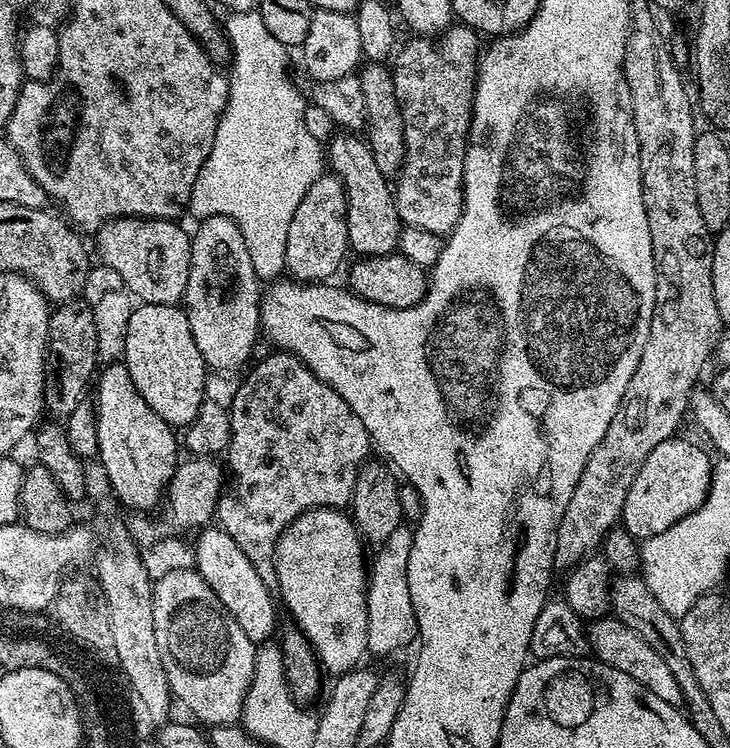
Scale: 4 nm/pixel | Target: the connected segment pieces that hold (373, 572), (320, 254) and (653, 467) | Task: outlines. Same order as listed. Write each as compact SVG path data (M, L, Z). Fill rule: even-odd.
M400 523L398 530L390 534L386 542L376 549L376 557L371 557L368 573L368 597L366 598L366 646L371 655L388 656L418 636L414 602L410 602L410 582L408 563L413 529L407 523Z
M322 174L306 190L306 198L298 202L294 218L290 218L290 234L282 245L287 275L301 282L328 282L340 268L344 255L349 255L348 247L348 203L346 190L340 177Z
M677 434L658 442L658 446L646 454L646 462L642 462L634 482L630 482L630 490L626 490L622 526L638 542L654 538L654 534L662 534L662 530L670 530L676 520L698 510L712 489L713 457L708 457L694 441L682 437Z

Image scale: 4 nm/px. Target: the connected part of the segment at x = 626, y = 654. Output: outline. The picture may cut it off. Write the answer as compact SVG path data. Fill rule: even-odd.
M609 614L591 621L587 625L586 631L588 646L595 659L602 661L603 664L612 665L614 670L622 670L622 674L630 674L630 678L634 678L634 682L646 686L646 690L650 690L650 694L662 698L662 702L670 702L670 706L675 708L683 705L682 690L678 687L674 674L666 667L666 662L651 648L650 642L638 638L638 634L634 634L634 630L630 630L630 626L626 626L615 616Z

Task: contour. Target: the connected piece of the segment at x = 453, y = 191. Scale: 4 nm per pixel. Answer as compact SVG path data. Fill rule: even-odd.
M449 26L435 38L412 39L416 40L404 49L401 47L390 64L404 123L404 165L394 180L396 209L401 225L443 235L451 232L464 209L464 152L468 149L468 129L472 126L472 99L482 43L473 28L463 26Z

